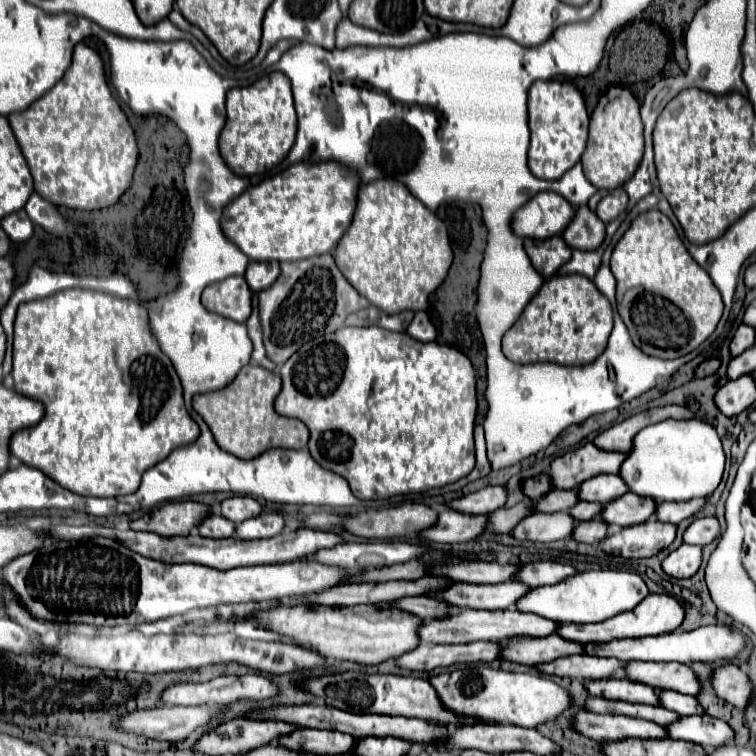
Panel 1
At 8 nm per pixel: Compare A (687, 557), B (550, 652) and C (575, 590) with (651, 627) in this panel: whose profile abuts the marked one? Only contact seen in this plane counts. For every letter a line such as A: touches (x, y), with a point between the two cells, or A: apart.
A: apart
B: touches (570, 639)
C: touches (610, 617)

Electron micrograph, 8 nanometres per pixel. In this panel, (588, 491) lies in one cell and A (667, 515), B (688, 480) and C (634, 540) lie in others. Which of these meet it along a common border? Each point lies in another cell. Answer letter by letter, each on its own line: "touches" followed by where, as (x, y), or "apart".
A: apart
B: touches (625, 482)
C: apart

